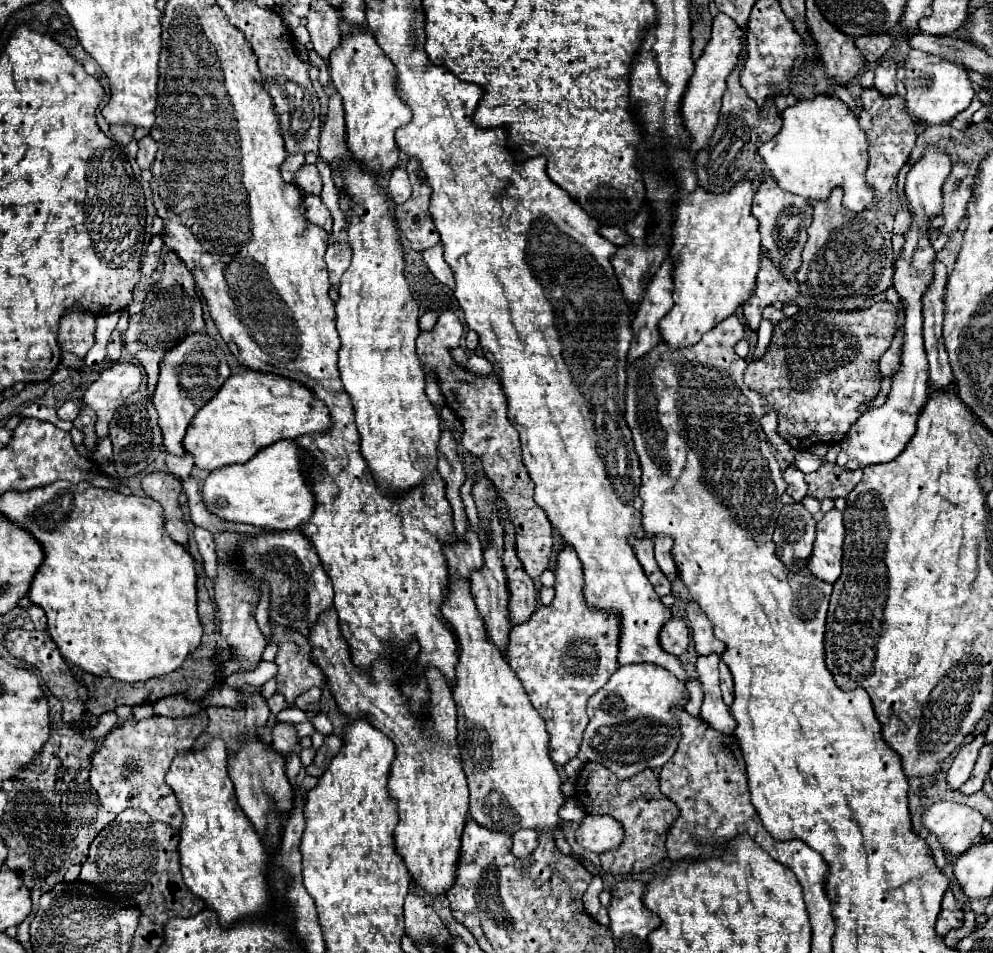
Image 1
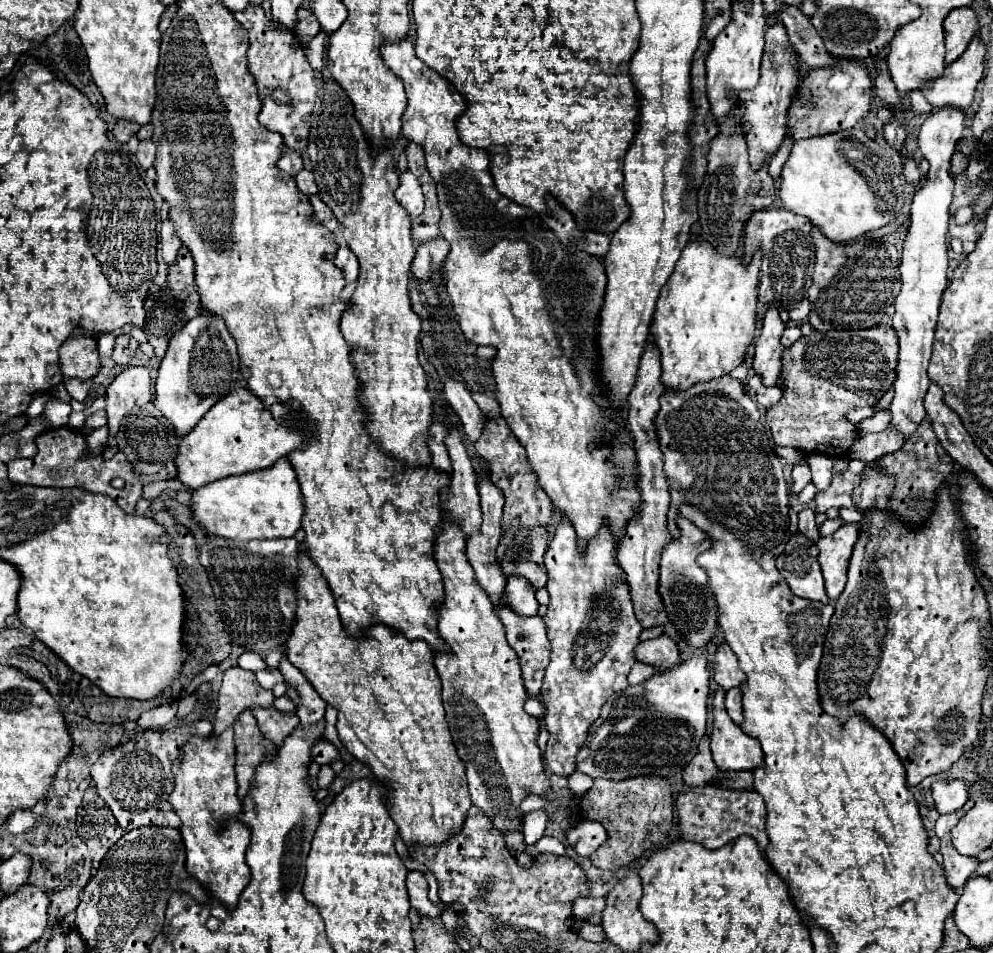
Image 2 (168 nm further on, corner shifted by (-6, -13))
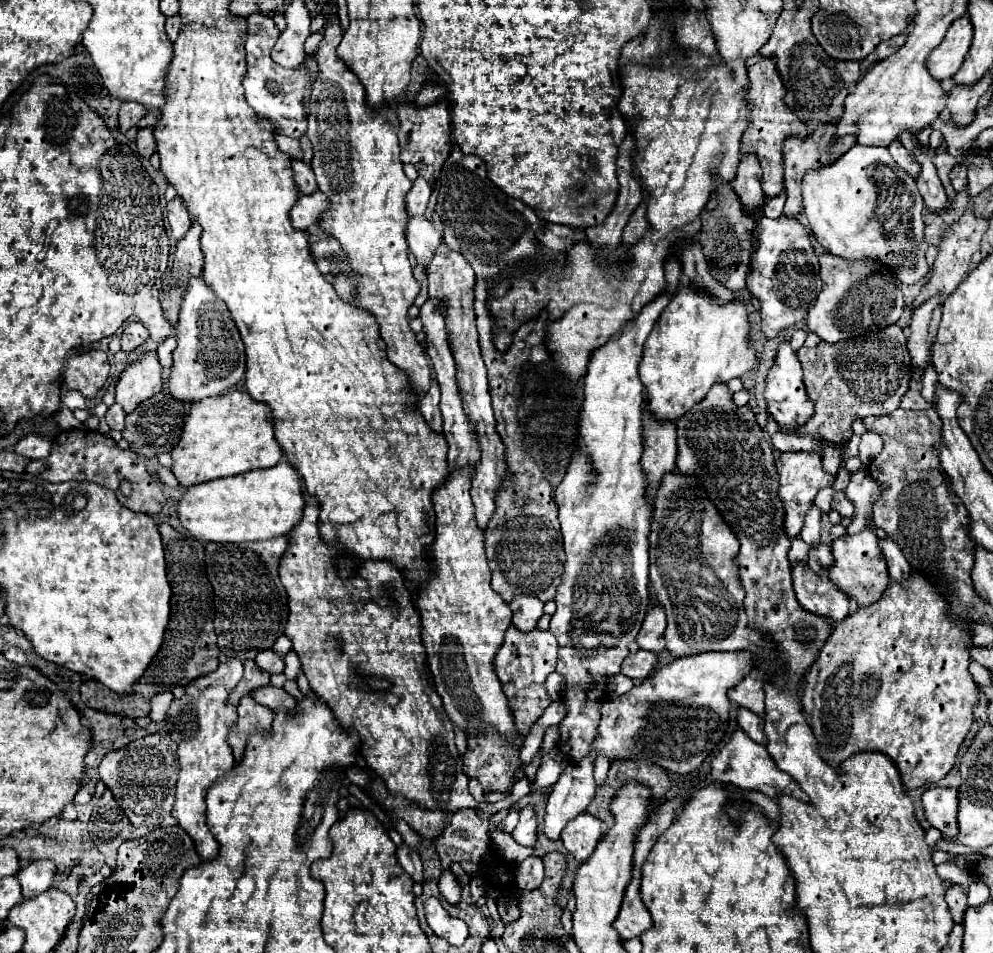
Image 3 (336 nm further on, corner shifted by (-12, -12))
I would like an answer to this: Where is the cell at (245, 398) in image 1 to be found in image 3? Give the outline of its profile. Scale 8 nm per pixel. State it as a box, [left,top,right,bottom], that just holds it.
[172,391,284,487]

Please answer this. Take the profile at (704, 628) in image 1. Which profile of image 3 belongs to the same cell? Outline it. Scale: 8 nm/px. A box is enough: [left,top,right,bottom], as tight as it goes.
[730,669,766,715]

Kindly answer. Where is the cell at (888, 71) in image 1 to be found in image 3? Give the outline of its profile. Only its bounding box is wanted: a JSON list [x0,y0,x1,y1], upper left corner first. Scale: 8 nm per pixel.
[888,141,920,179]

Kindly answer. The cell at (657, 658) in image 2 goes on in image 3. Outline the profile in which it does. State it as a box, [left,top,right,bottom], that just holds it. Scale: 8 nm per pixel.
[622,649,658,679]

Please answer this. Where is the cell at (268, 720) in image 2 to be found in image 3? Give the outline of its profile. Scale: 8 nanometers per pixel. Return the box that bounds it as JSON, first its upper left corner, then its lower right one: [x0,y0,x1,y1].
[252,685,296,711]

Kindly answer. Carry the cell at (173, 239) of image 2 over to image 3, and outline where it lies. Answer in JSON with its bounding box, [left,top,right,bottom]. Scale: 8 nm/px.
[168,197,190,241]

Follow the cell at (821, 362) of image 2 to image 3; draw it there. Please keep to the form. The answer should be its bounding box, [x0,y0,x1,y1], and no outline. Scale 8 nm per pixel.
[792,325,912,447]

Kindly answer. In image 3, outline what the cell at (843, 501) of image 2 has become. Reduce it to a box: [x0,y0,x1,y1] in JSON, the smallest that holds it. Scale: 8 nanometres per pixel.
[832,491,854,517]

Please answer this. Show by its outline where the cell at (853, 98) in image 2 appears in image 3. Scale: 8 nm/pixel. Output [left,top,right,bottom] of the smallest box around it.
[784,123,856,215]

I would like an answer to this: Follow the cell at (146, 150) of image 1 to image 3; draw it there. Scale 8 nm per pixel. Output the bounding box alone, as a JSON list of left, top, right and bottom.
[136,127,156,159]

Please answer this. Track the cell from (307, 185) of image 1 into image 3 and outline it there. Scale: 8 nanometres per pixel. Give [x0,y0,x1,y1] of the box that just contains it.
[292,161,318,195]

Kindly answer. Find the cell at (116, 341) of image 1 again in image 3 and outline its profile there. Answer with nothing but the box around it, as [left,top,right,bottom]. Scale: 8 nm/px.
[120,323,148,353]

